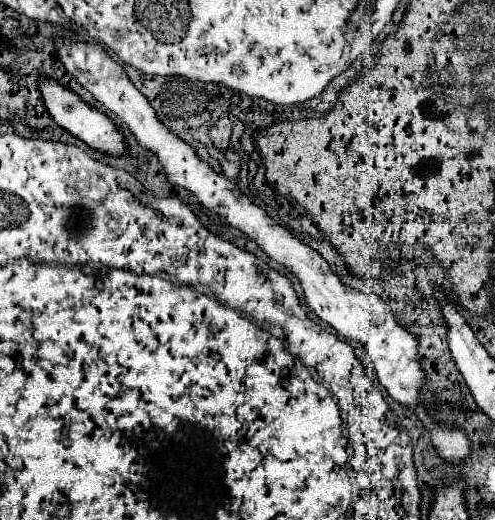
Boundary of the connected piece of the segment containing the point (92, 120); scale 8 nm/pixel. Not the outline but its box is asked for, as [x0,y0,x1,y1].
[41,79,125,155]

